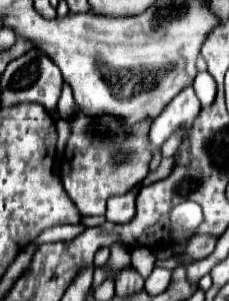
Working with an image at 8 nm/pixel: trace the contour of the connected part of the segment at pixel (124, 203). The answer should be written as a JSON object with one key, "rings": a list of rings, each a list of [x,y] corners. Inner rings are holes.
{"rings":[[[131,188],[127,194],[111,196],[107,200],[107,214],[105,218],[113,224],[129,224],[135,218],[135,198],[139,190]]]}

